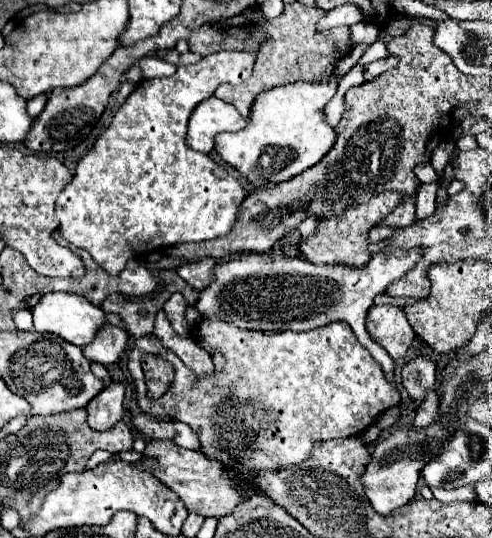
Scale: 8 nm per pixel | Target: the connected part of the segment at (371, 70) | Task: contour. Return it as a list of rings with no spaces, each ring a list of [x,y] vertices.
[[[386,57],[386,59],[369,63],[364,66],[363,77],[365,81],[371,81],[379,75],[382,75],[384,71],[388,71],[390,67],[396,67],[396,63],[398,63],[398,57]]]

